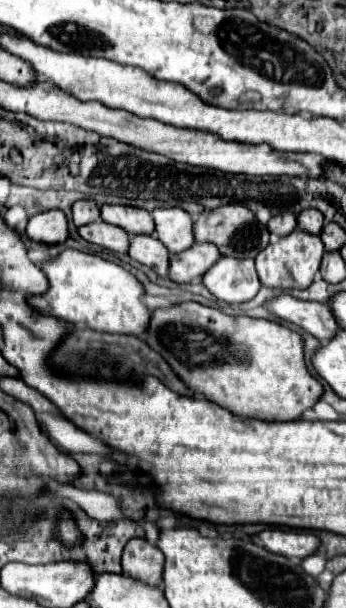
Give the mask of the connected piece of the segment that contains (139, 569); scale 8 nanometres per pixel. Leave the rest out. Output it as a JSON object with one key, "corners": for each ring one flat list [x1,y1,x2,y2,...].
{"corners":[[133,538,123,550,123,574,147,586,157,586,163,574,163,554,143,538]]}

